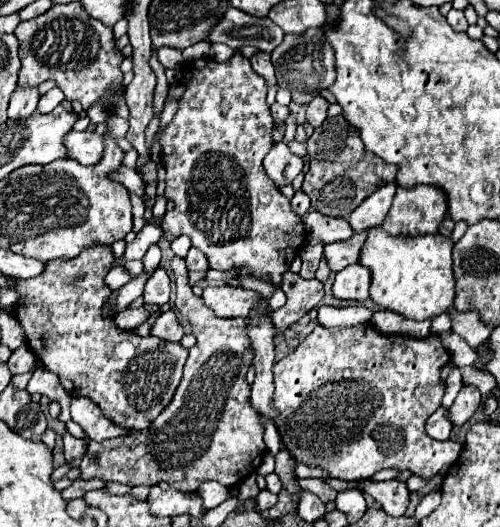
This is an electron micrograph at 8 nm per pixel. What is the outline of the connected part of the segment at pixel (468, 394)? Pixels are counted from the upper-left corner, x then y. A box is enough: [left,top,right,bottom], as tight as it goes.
[447,385,481,427]

